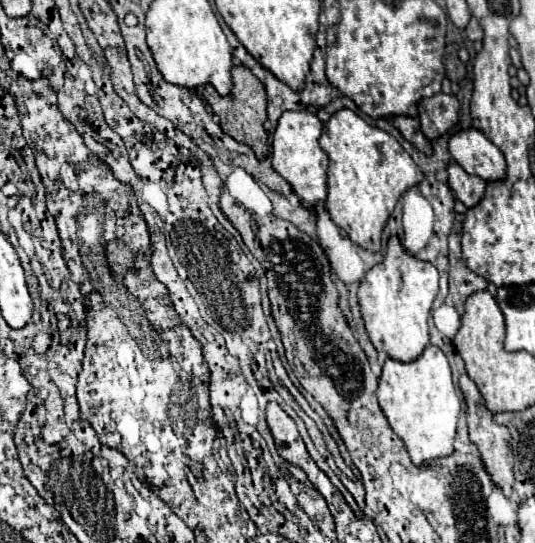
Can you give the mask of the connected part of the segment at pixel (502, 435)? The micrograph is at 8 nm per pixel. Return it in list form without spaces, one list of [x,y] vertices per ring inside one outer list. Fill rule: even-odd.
[[[461,375],[459,387],[461,387],[461,391],[463,391],[463,395],[465,395],[465,401],[467,401],[467,427],[469,427],[469,439],[471,439],[471,443],[477,445],[477,451],[479,451],[479,455],[481,455],[481,459],[483,459],[487,471],[489,471],[491,477],[495,479],[495,483],[503,489],[505,495],[509,495],[511,489],[513,489],[511,433],[507,431],[507,427],[497,425],[497,423],[493,421],[493,413],[485,407],[479,389],[475,387],[475,383],[473,383],[467,375]]]

